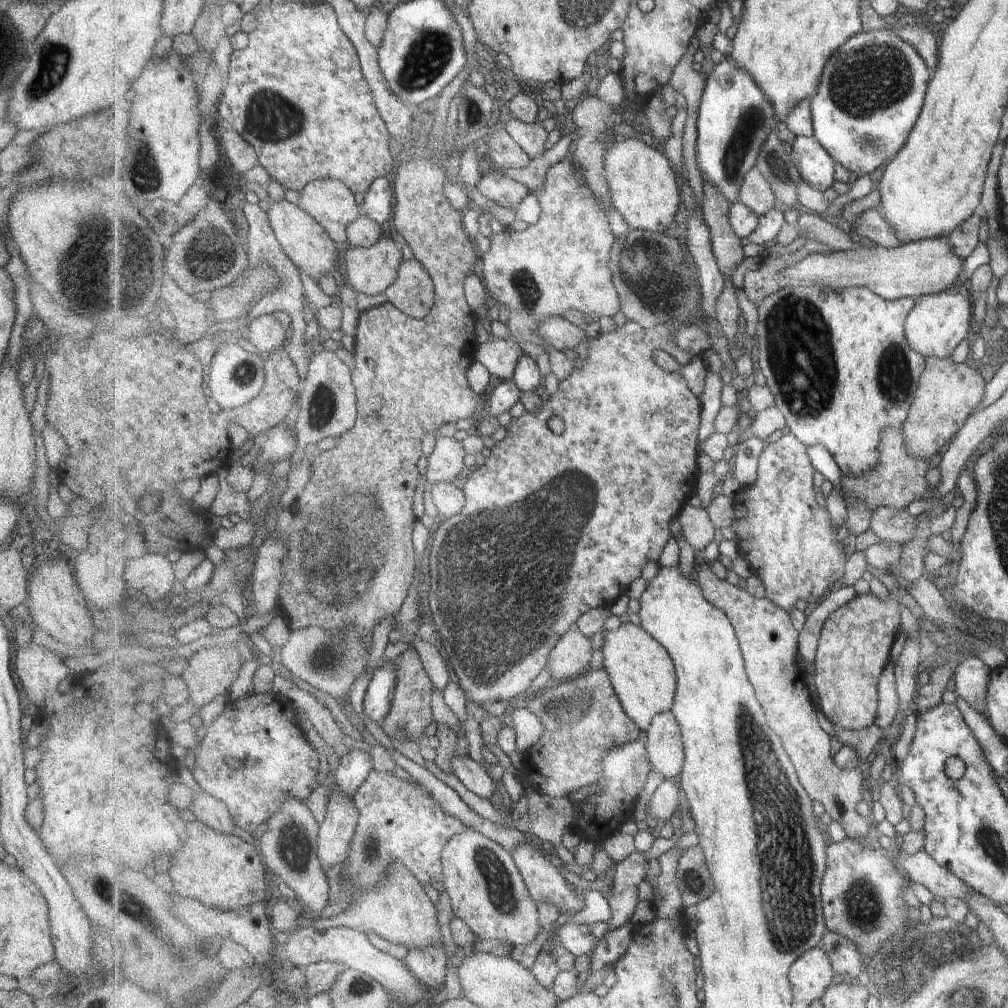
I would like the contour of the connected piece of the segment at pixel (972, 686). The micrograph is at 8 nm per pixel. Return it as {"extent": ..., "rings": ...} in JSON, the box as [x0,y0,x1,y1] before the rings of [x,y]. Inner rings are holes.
{"extent":[954,657,989,722],"rings":[[[966,657],[954,669],[955,694],[961,696],[973,710],[982,714],[988,722],[984,705],[986,680],[989,668],[977,657]]]}

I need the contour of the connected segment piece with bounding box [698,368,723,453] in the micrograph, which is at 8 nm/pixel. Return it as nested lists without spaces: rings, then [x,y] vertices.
[[[706,369],[704,390],[698,396],[704,408],[700,426],[701,450],[699,450],[699,452],[703,453],[705,452],[702,450],[702,442],[705,442],[706,438],[716,432],[714,422],[722,409],[721,390],[723,390],[723,382],[719,382],[719,376]]]

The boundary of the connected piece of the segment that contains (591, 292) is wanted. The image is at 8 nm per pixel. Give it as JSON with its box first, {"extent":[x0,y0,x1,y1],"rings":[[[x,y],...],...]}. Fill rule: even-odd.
{"extent":[483,155,622,382],"rings":[[[571,155],[552,164],[545,172],[545,188],[535,194],[541,204],[541,218],[522,231],[505,230],[492,236],[490,251],[483,257],[486,288],[494,301],[505,304],[510,311],[508,327],[515,342],[535,343],[550,354],[552,373],[559,382],[567,380],[577,368],[565,352],[546,343],[538,335],[538,327],[551,317],[561,317],[567,310],[579,310],[586,318],[615,318],[622,306],[610,267],[615,236],[609,218],[574,168]]]}

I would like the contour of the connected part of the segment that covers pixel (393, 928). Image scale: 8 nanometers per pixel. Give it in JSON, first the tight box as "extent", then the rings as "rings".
{"extent":[313,861,443,951],"rings":[[[397,861],[384,882],[377,889],[364,891],[357,905],[335,917],[320,917],[313,922],[313,927],[320,931],[326,931],[331,927],[351,927],[366,935],[374,932],[384,937],[392,946],[400,944],[408,951],[426,949],[441,943],[443,936],[439,925],[439,912],[423,888],[420,880],[406,865]]]}

